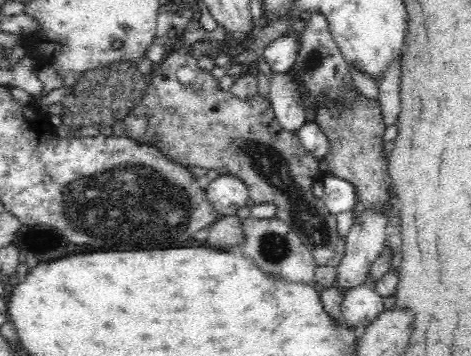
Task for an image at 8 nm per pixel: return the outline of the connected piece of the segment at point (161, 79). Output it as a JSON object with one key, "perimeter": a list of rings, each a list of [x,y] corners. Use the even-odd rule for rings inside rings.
{"perimeter":[[[177,45],[172,51],[154,65],[147,77],[148,86],[141,101],[129,115],[122,119],[124,130],[129,138],[141,145],[157,148],[164,156],[188,169],[203,167],[217,169],[220,176],[233,176],[245,182],[249,198],[255,204],[273,203],[277,218],[284,221],[299,236],[305,249],[313,256],[317,266],[336,267],[343,259],[346,240],[337,234],[336,216],[325,209],[322,198],[313,196],[311,191],[315,181],[322,179],[319,160],[301,146],[298,132],[289,131],[278,123],[270,100],[259,93],[249,99],[239,99],[231,92],[221,90],[217,79],[209,71],[199,68],[198,59],[189,52],[189,47]],[[189,66],[191,81],[183,84],[177,78],[181,67]]]}

